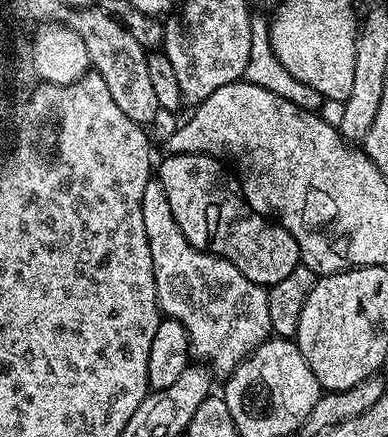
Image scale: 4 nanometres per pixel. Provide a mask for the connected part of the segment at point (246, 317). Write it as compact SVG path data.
M151 178L143 186L143 230L147 230L147 246L151 246L151 262L155 270L155 294L162 317L179 322L187 330L189 350L194 361L208 366L218 377L228 377L238 364L242 364L264 340L270 339L273 327L271 314L267 310L268 291L262 285L251 282L231 262L210 252L201 252L187 238L171 214L167 194L163 194L161 181Z

